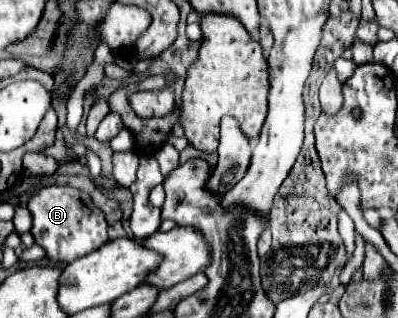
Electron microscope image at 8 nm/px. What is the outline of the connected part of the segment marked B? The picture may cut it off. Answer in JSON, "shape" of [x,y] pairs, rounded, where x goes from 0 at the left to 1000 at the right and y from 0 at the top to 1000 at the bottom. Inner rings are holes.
{"shape":[[[121,585],[93,597],[93,610],[68,635],[68,654],[83,673],[78,736],[88,761],[118,792],[118,811],[148,824],[183,824],[249,774],[259,774],[269,748],[269,698],[249,654],[239,654],[224,610],[209,610],[176,585]]]}

